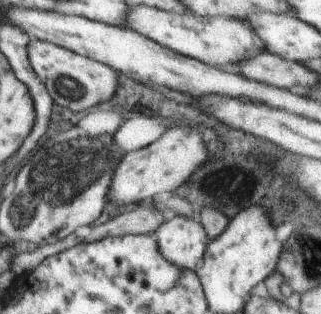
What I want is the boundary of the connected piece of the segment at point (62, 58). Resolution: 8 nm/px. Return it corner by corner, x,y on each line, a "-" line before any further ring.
30,41
28,56
34,72
39,76
43,84
47,86
55,103
67,109
75,111
93,110
93,105
99,105
109,101
119,85
119,77
111,66
103,62
97,63
90,56
81,57
81,54
71,51
69,48
48,41

